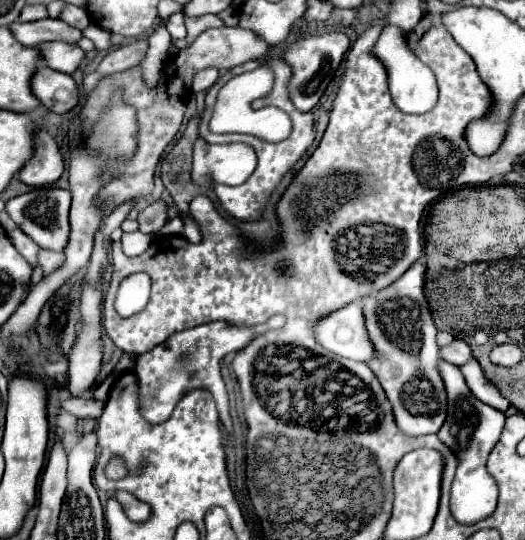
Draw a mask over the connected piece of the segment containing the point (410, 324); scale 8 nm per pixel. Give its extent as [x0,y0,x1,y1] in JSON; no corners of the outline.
[363,261,447,437]

